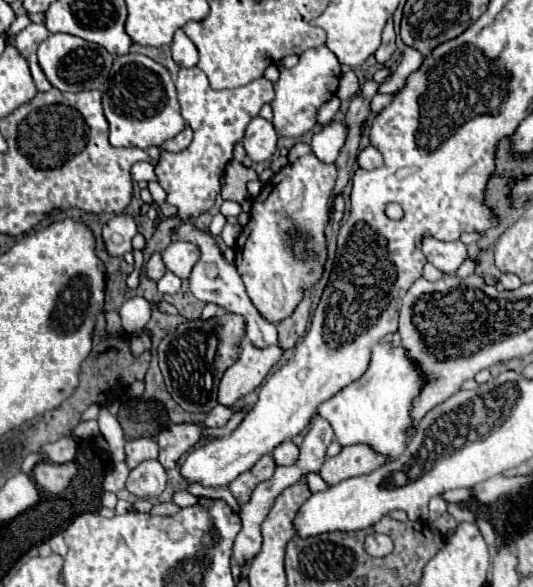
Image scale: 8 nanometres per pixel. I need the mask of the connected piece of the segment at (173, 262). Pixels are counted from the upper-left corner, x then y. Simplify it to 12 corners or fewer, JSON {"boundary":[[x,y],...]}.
{"boundary":[[173,242],[163,250],[167,270],[187,278],[199,260],[193,242]]}

